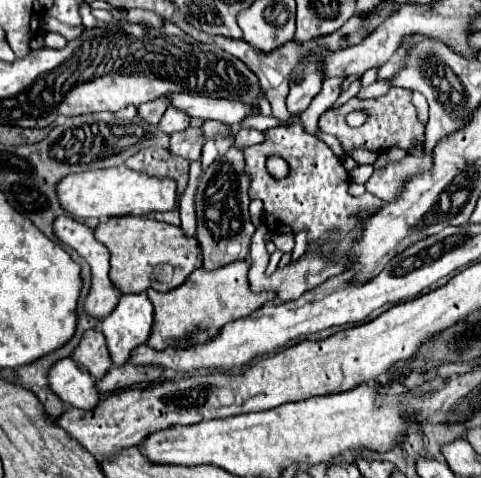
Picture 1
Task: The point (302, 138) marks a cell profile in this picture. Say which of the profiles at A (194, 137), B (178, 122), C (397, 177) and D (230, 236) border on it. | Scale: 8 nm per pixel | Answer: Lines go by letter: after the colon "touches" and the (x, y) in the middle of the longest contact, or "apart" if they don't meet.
A: apart
B: apart
C: touches (375, 196)
D: touches (247, 173)

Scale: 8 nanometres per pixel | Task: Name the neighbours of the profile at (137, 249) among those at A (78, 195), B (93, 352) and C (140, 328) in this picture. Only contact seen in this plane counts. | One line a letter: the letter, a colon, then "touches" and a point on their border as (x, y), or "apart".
A: touches (125, 215)
B: apart
C: touches (134, 292)

